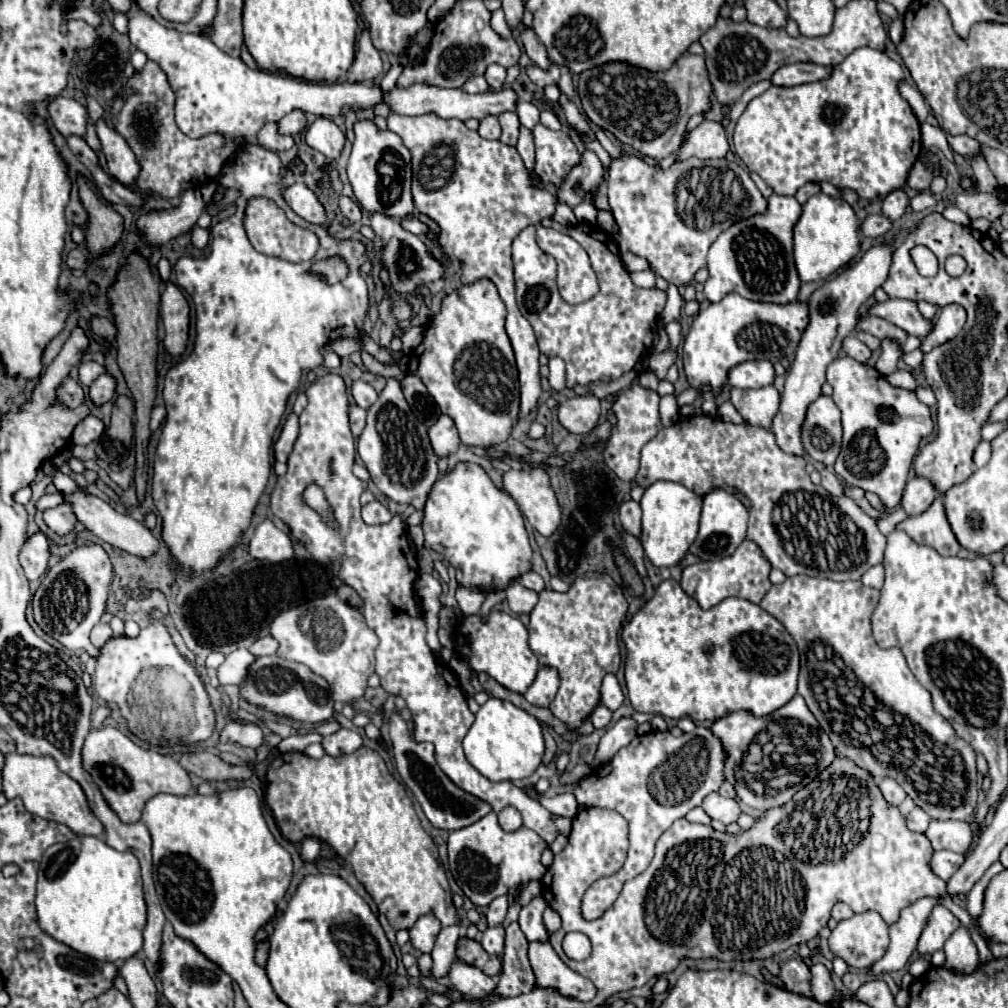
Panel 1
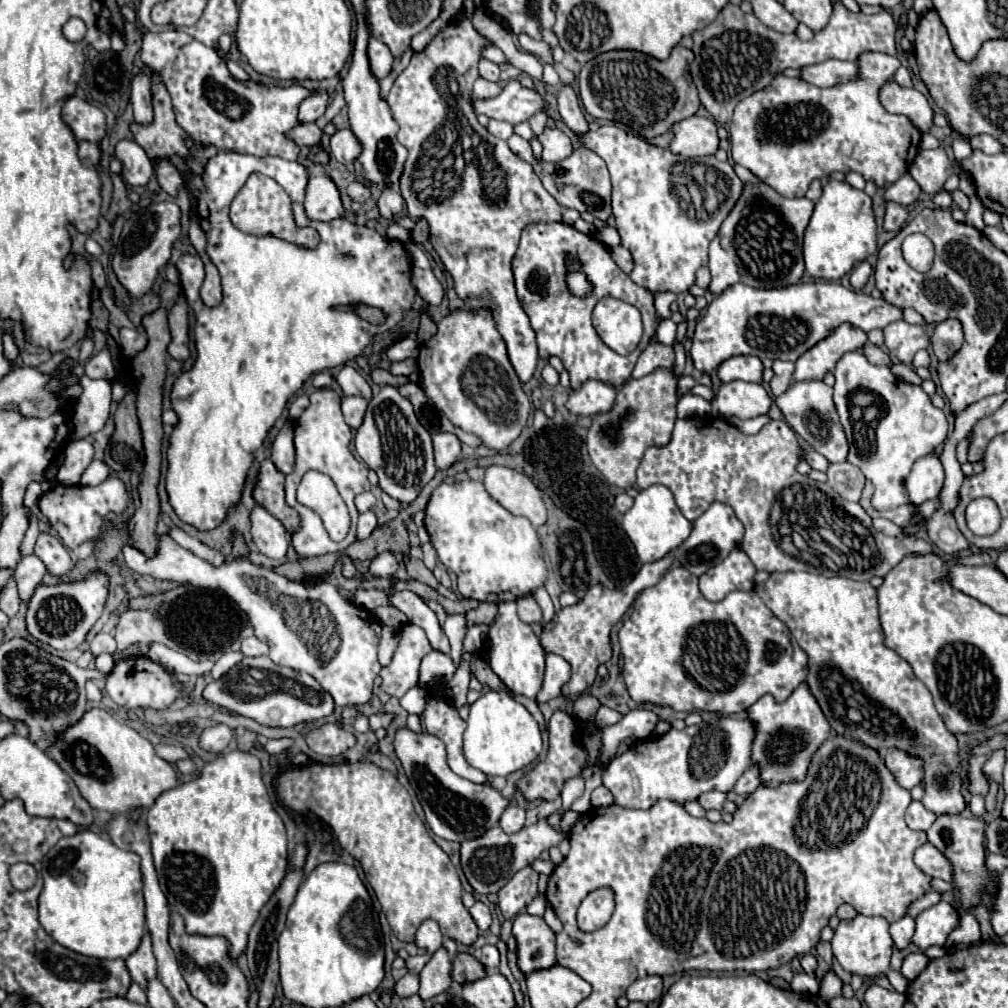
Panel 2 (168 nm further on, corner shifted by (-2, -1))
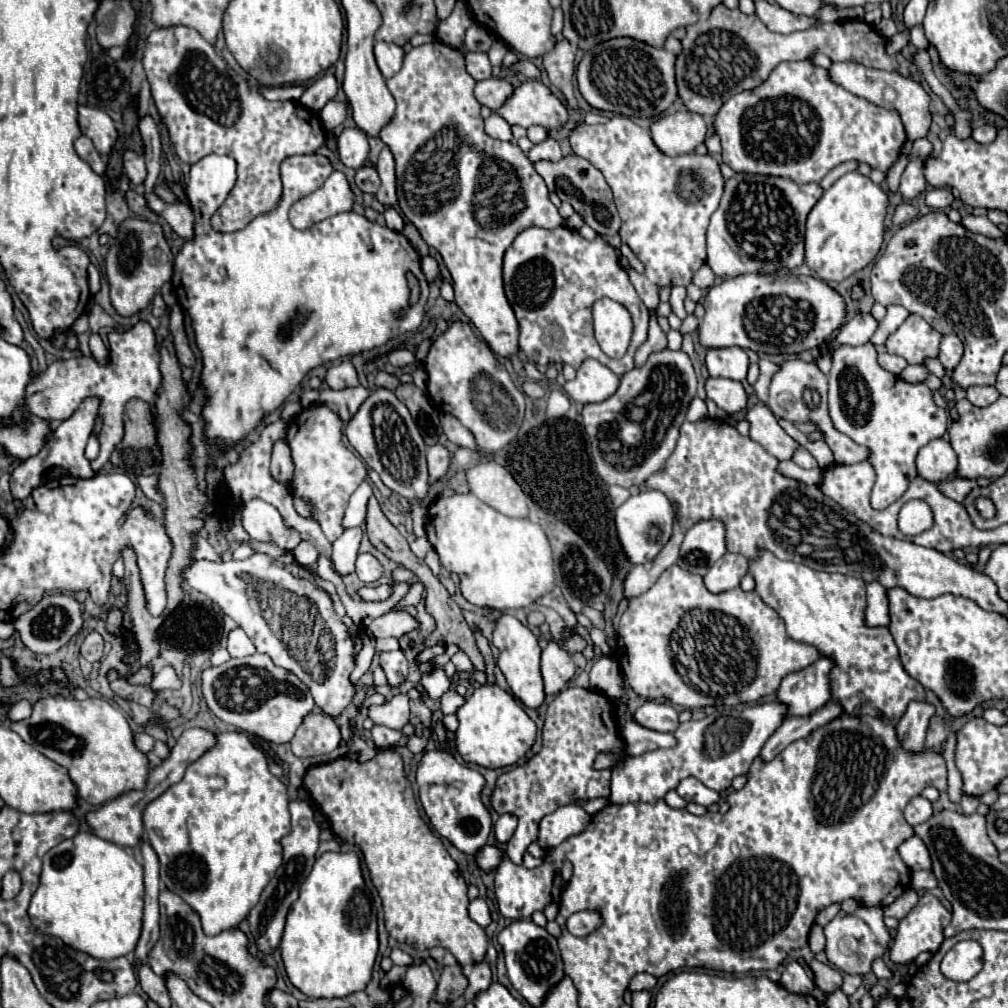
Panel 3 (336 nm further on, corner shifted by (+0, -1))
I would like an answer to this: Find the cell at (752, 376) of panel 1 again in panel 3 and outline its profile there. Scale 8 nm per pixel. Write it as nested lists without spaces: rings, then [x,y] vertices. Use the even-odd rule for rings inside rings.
[[[718,348],[708,350],[706,368],[712,378],[730,378],[730,380],[746,380],[748,374],[748,354],[742,348]]]

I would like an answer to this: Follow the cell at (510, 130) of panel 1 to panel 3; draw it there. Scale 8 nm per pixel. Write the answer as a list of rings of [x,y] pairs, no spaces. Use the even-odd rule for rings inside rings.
[[[576,154],[564,156],[560,162],[532,162],[532,166],[538,170],[538,174],[544,178],[550,192],[554,192],[562,202],[572,204],[572,208],[586,220],[588,226],[596,230],[600,236],[612,236],[620,230],[620,216],[612,202],[612,190],[608,184],[604,184],[604,176],[598,168],[594,168],[586,158],[580,158]]]

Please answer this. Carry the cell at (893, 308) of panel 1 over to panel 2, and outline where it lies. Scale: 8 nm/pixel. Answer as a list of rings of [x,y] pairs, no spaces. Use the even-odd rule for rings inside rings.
[[[742,282],[728,286],[708,306],[696,324],[692,360],[698,370],[712,374],[720,362],[736,354],[754,354],[762,360],[796,362],[806,350],[828,338],[842,322],[870,332],[900,320],[902,310],[862,292],[852,292],[838,282],[796,282],[784,288],[752,288]]]

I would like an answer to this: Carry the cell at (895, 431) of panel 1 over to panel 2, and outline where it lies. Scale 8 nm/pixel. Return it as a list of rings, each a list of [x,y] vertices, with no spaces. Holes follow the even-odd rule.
[[[860,350],[846,352],[838,360],[834,376],[834,404],[850,444],[848,462],[858,466],[862,474],[872,480],[878,494],[878,504],[872,506],[882,506],[874,510],[902,506],[910,500],[904,480],[912,464],[946,442],[948,420],[944,412],[932,404],[920,386],[896,378],[890,368],[870,364]]]

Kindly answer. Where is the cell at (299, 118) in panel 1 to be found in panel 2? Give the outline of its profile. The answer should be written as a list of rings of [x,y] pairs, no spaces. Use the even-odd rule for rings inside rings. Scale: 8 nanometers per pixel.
[[[316,88],[312,90],[312,94],[308,98],[302,100],[300,104],[300,122],[314,122],[318,120],[328,108],[328,92],[322,90],[322,88]]]

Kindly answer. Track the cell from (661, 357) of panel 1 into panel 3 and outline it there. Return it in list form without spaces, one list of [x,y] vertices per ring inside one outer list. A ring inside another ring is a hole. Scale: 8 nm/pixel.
[[[674,286],[674,288],[672,288],[672,296],[670,296],[670,306],[672,306],[672,312],[674,312],[680,320],[684,320],[684,318],[688,316],[686,310],[684,310],[684,298],[686,298],[686,288]]]

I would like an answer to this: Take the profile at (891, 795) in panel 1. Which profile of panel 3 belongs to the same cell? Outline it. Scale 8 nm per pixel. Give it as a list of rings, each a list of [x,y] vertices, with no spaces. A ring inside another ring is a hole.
[[[912,702],[908,706],[904,718],[896,724],[896,738],[902,750],[910,754],[922,752],[926,730],[932,716],[934,716],[934,706],[930,706],[928,702]]]

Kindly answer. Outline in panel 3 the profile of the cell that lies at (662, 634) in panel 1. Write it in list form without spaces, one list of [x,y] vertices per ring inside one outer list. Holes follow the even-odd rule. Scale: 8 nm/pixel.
[[[674,564],[648,592],[628,600],[628,610],[620,618],[616,658],[630,688],[638,696],[646,700],[664,696],[672,704],[698,710],[704,706],[758,702],[760,698],[774,694],[784,676],[804,670],[816,662],[820,654],[814,646],[794,642],[786,634],[782,618],[766,606],[756,592],[734,588],[722,594],[712,594],[706,590],[702,576],[690,574]]]

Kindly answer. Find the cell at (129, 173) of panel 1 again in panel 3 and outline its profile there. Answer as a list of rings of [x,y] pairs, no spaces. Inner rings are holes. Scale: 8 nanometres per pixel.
[[[132,150],[124,152],[124,172],[130,178],[132,184],[142,184],[146,178],[146,164],[144,164],[144,156],[136,154]]]

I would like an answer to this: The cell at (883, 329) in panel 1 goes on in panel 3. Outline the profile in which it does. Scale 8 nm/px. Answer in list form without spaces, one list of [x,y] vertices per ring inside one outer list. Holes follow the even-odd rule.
[[[910,314],[908,320],[898,326],[894,334],[886,340],[888,354],[902,356],[908,364],[922,364],[930,356],[938,356],[938,344],[942,334],[936,332],[926,320]]]

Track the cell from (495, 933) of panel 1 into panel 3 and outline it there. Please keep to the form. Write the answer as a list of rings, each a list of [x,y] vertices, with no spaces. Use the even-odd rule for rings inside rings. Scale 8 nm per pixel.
[[[486,960],[482,962],[476,962],[468,974],[468,988],[466,988],[466,1000],[472,1000],[480,990],[486,990],[492,982],[492,970],[490,970],[490,964]]]

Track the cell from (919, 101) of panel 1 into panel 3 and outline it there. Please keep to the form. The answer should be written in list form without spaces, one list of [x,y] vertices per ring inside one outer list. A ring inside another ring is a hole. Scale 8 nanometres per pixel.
[[[718,4],[708,20],[686,28],[682,54],[676,62],[678,94],[690,112],[714,118],[722,108],[724,98],[758,88],[780,62],[806,60],[818,52],[824,52],[832,62],[844,60],[888,72],[898,70],[896,58],[886,52],[886,40],[866,22],[844,20],[784,36],[770,32],[756,14],[748,16],[740,10],[728,10],[724,4]]]

